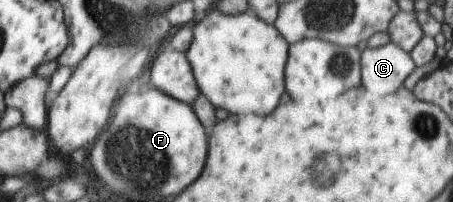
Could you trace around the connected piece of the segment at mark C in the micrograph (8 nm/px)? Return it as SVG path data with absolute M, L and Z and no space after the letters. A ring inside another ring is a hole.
M394 42L365 48L361 56L364 89L375 97L395 93L402 81L414 71L410 54Z

